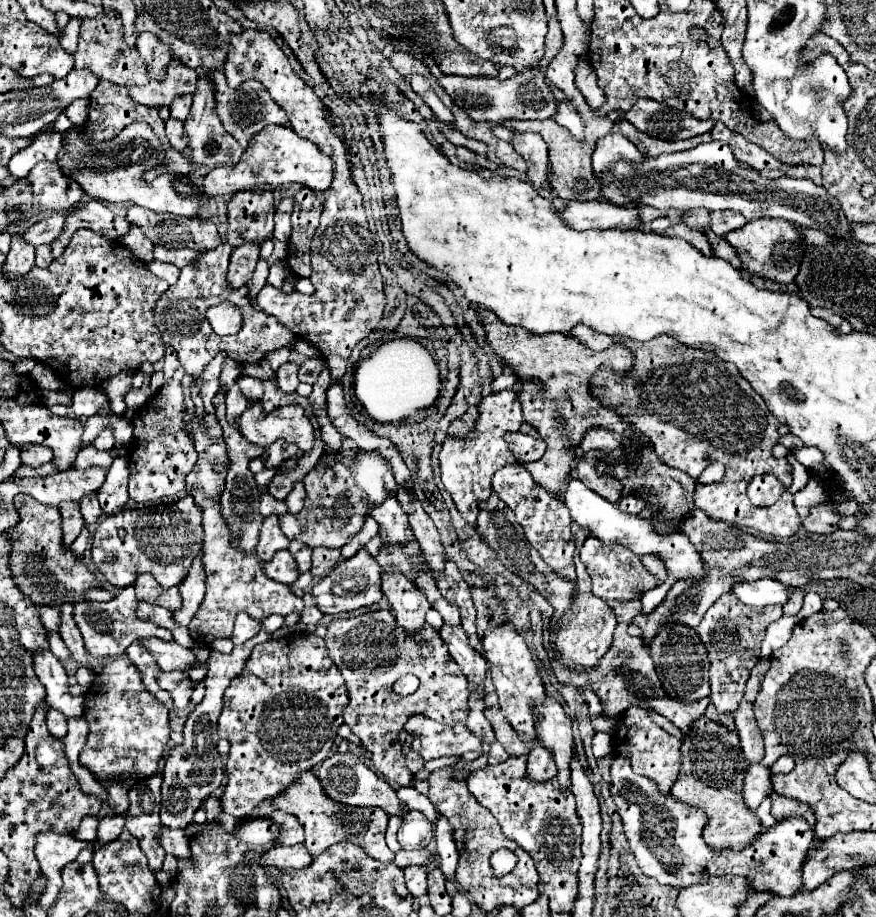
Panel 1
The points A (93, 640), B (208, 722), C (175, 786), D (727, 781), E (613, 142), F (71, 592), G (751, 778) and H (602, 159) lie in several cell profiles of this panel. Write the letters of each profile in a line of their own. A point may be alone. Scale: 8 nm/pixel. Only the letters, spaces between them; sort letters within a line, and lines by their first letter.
A
B C
D
E H
F
G

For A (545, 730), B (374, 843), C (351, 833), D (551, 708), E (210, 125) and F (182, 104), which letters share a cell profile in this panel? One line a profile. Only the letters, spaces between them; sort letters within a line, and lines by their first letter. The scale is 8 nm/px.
A D
B C
E
F

